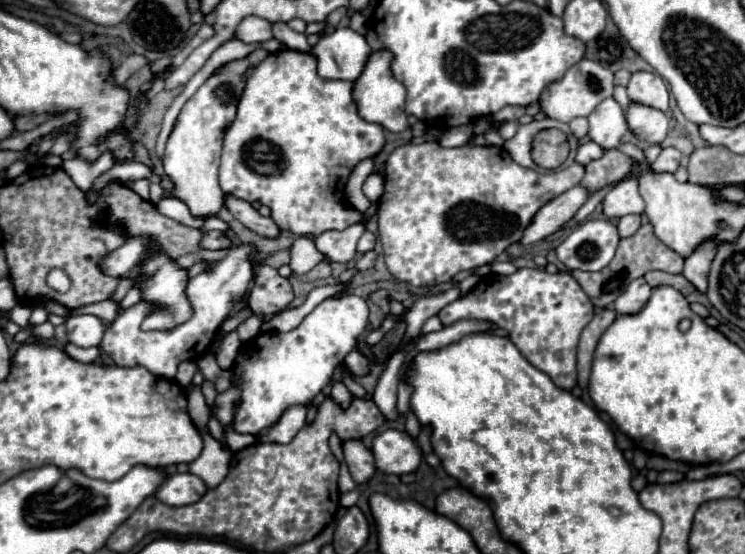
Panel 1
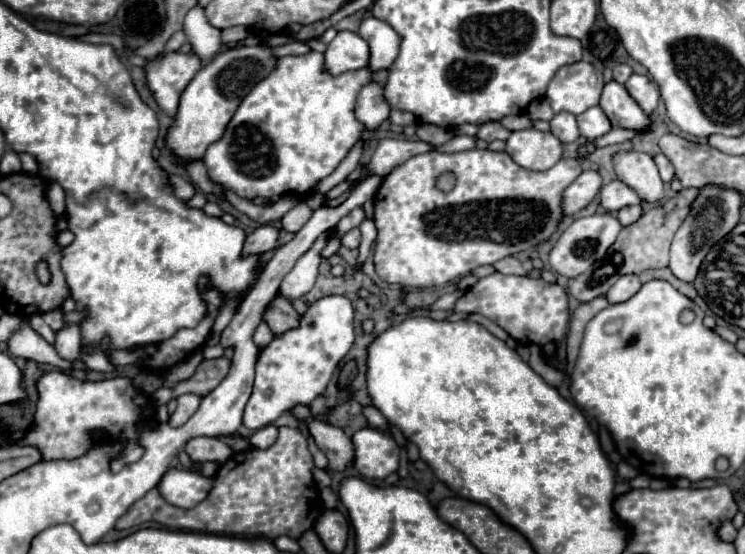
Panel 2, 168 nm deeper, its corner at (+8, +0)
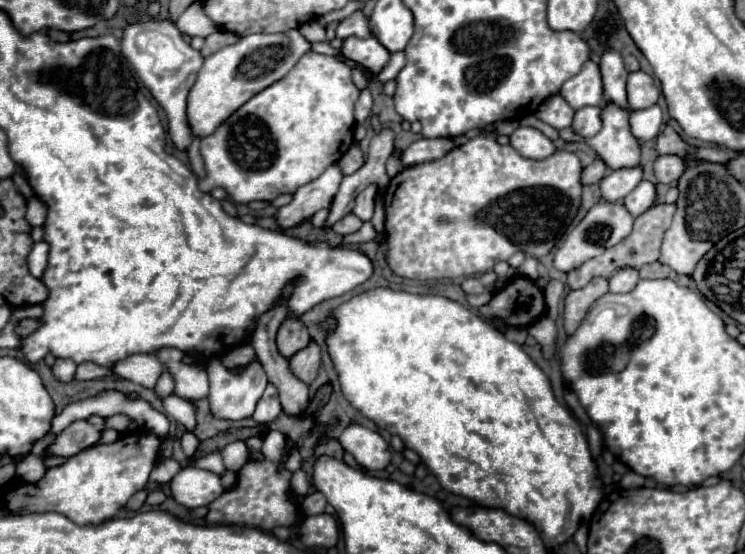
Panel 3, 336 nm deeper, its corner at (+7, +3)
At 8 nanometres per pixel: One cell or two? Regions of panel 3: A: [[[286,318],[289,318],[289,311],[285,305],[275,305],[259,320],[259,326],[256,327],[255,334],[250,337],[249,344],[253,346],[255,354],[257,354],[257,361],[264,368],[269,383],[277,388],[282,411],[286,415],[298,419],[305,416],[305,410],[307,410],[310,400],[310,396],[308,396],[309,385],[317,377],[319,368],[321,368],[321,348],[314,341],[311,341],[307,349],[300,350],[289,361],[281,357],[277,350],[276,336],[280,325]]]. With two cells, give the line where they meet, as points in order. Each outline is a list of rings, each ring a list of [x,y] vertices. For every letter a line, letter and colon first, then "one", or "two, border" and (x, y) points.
A: two, border (289, 361), (290, 370), (308, 385)

